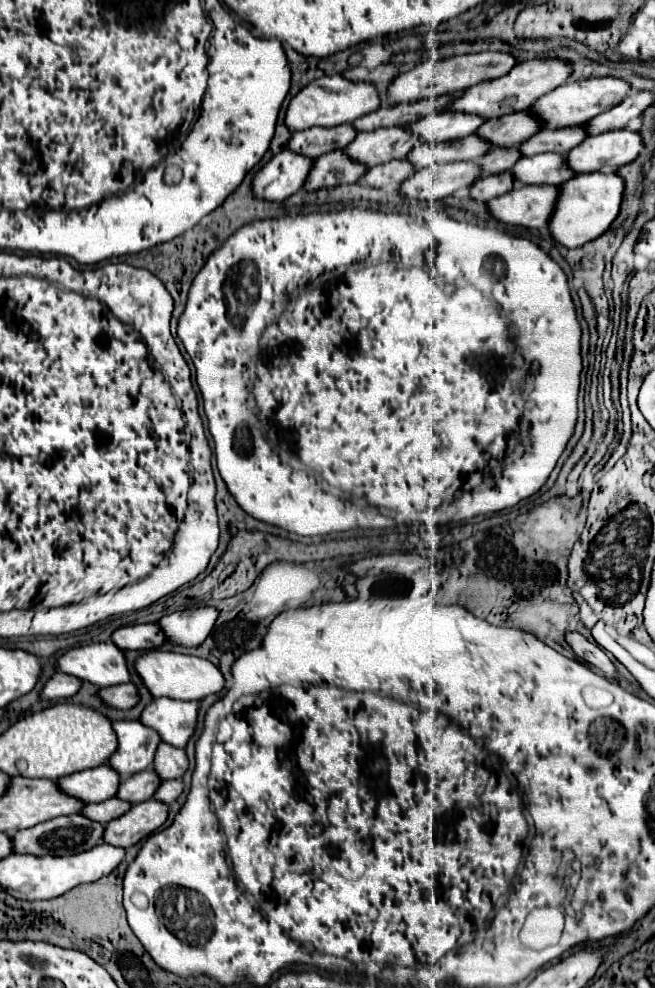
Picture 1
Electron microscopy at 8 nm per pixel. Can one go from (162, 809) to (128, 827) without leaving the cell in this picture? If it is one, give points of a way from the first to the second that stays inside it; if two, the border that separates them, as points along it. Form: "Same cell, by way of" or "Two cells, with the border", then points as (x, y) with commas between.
Same cell, by way of (147, 827)

